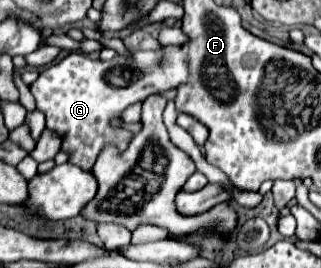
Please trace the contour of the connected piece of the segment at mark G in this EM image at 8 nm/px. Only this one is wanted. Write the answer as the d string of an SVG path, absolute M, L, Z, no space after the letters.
M163 45L157 51L137 51L137 57L133 59L115 55L111 63L93 61L81 53L69 53L39 75L31 85L31 93L35 95L37 109L47 113L47 129L57 133L63 141L63 149L71 153L69 161L91 171L105 145L113 143L123 149L131 141L131 133L111 127L109 119L119 117L125 107L145 101L149 95L177 89L187 83L187 79L189 71L183 45Z

